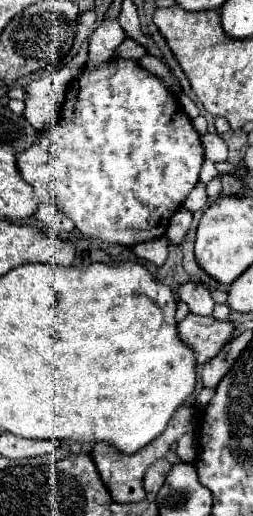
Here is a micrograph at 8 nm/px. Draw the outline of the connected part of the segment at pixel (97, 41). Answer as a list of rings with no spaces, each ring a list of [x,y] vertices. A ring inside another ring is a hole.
[[[103,18],[97,26],[97,30],[91,36],[89,42],[89,56],[87,56],[87,68],[93,70],[97,68],[101,62],[107,62],[113,58],[115,50],[125,42],[127,34],[123,32],[123,28],[119,26],[117,20],[111,18]]]

